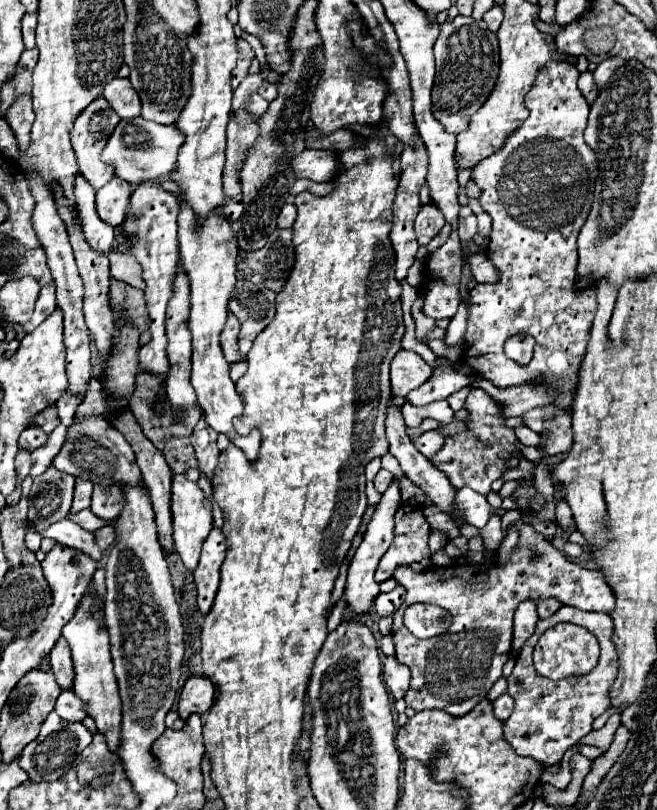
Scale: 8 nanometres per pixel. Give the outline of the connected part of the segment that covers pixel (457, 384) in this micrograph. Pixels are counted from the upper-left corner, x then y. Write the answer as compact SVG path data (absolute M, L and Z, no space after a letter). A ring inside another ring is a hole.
M440 358L440 366L434 368L432 380L428 380L428 384L422 384L420 388L412 390L406 396L406 400L412 406L426 406L436 400L446 400L452 392L456 392L464 386L470 386L470 384L472 384L472 378L466 378L464 374L454 370L446 358Z

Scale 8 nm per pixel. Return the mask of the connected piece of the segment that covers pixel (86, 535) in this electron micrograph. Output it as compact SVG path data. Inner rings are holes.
M60 520L60 522L52 524L48 530L40 532L40 534L58 540L62 546L80 550L80 552L88 554L88 556L90 556L92 560L96 560L96 562L102 560L102 550L96 546L94 532L84 530L82 526L78 526L78 524L72 522L72 520Z

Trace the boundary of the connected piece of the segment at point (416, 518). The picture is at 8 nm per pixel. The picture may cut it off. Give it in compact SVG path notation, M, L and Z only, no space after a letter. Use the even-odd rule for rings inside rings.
M400 506L396 510L394 542L376 568L378 582L388 580L398 566L408 566L412 562L418 562L422 566L430 564L430 556L432 556L428 548L430 526L424 514L420 514L420 510L416 512L406 512L406 510L408 510L406 506Z

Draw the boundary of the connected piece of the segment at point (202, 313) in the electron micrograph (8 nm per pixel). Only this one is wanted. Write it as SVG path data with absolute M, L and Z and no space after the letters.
M180 202L178 214L178 242L180 242L180 260L190 278L192 288L192 310L190 310L190 332L192 332L192 388L196 390L198 404L204 410L206 422L218 434L230 438L230 442L240 448L248 462L258 460L260 450L260 432L250 432L248 436L238 436L232 420L242 416L242 400L230 380L230 364L226 362L220 348L220 332L228 316L228 296L236 284L236 256L238 244L230 228L230 220L222 218L218 212L210 212L206 218L196 218L194 210L188 204Z

